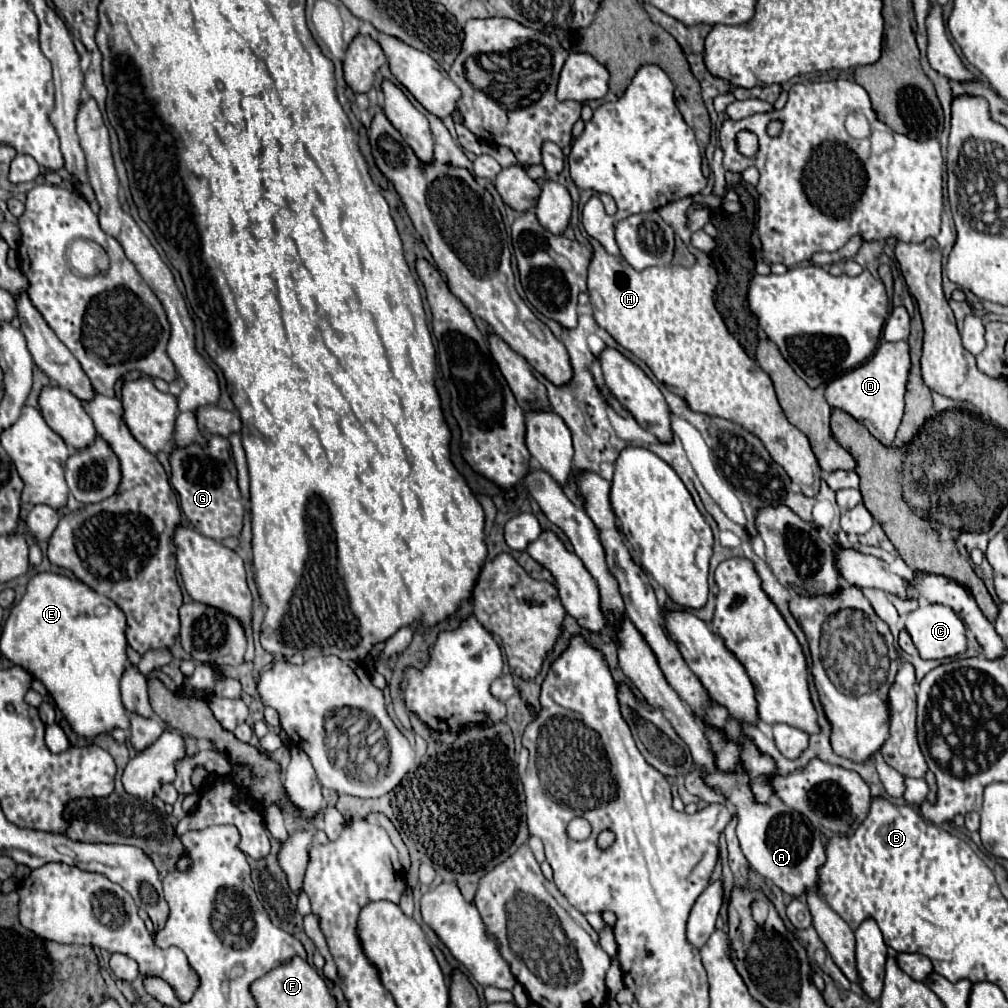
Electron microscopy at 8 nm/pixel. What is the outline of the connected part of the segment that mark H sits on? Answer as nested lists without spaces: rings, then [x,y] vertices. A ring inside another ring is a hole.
[[[589,241],[589,243],[593,245],[593,259],[589,263],[587,289],[593,305],[593,317],[599,323],[599,327],[609,331],[627,351],[631,351],[635,357],[647,363],[647,367],[653,371],[657,381],[669,385],[669,389],[679,397],[683,397],[693,411],[729,419],[733,423],[743,425],[753,435],[757,435],[771,453],[773,461],[779,463],[785,469],[785,473],[791,477],[795,490],[803,491],[807,497],[815,497],[819,493],[821,469],[811,451],[809,439],[787,421],[777,401],[771,377],[765,371],[757,369],[755,361],[729,333],[721,313],[717,311],[713,299],[717,273],[711,265],[711,259],[707,255],[701,255],[695,267],[691,269],[679,265],[665,265],[665,267],[649,267],[645,271],[635,271],[623,257],[613,257],[605,253],[605,249],[597,241]]]

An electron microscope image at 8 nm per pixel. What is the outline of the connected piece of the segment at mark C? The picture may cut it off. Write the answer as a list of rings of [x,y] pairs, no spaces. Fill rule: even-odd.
[[[921,603],[915,611],[911,611],[905,619],[905,629],[911,635],[921,659],[943,659],[943,657],[955,657],[961,655],[967,649],[967,637],[965,637],[965,625],[955,615],[951,607],[937,605],[937,603]]]

